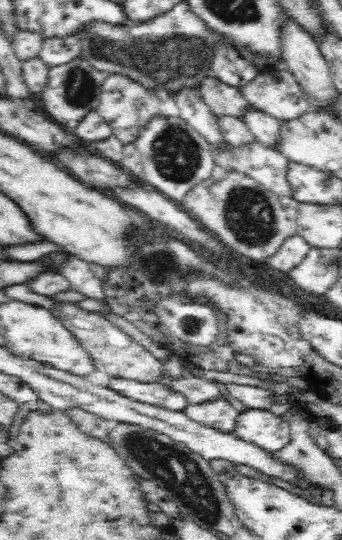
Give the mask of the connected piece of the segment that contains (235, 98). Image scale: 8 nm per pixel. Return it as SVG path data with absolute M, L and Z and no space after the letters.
M206 77L199 89L200 97L218 117L243 119L251 113L251 106L242 95L241 88L230 86L216 77Z

